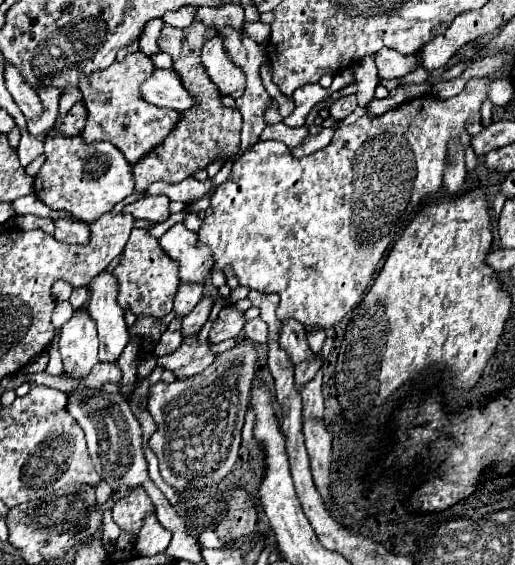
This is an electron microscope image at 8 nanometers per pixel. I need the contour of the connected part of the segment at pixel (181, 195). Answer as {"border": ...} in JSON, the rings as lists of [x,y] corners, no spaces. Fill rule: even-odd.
{"border":[[[188,177],[188,179],[184,179],[182,183],[176,183],[176,185],[152,183],[152,185],[144,191],[144,197],[148,197],[148,195],[166,195],[171,201],[178,201],[187,204],[200,199],[200,197],[204,197],[206,191],[208,191],[206,183],[200,183],[198,179]]]}

